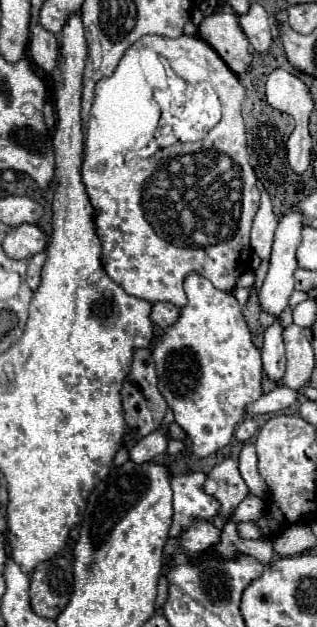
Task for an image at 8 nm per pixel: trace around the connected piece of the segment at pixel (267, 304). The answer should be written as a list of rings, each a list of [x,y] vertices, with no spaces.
[[[289,213],[279,221],[269,261],[269,273],[259,291],[261,309],[279,317],[293,293],[293,273],[297,269],[295,251],[301,243],[301,213]]]

